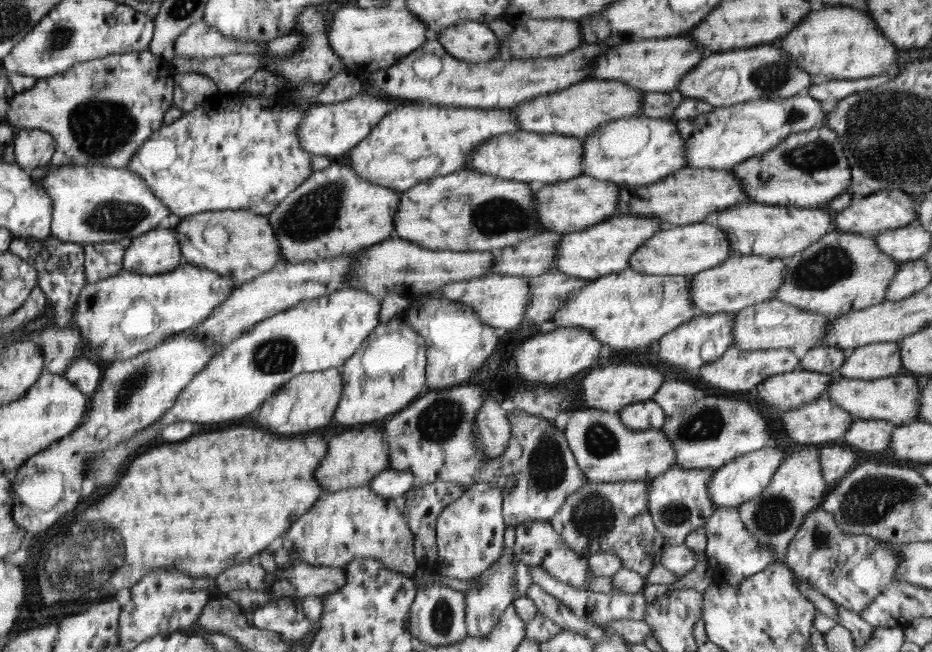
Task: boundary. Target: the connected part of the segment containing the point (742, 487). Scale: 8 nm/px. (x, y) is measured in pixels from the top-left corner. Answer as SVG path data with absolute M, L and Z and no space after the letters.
M766 446L735 458L727 462L724 467L716 469L710 483L708 483L708 494L713 504L719 507L738 508L742 503L760 496L762 491L772 482L774 473L778 471L784 458L786 458L784 450L774 448L774 446Z

